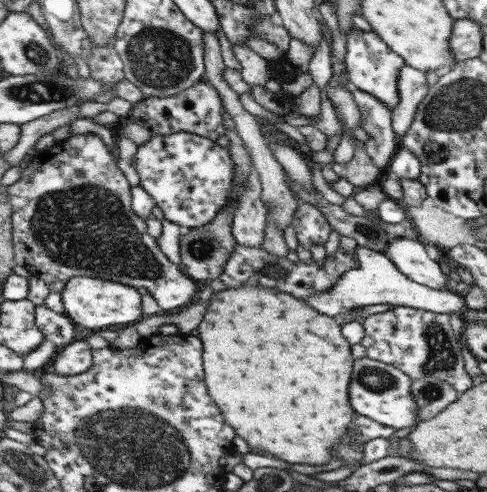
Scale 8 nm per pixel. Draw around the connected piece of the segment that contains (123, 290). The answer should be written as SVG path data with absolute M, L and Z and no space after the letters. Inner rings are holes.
M72 277L62 293L65 314L87 329L120 329L143 317L141 293L129 285L103 281L98 277Z

